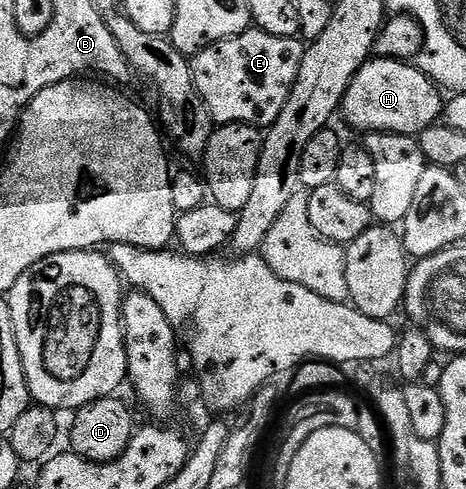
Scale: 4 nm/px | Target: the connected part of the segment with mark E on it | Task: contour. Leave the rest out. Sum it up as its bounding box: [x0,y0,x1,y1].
[191,27,306,127]

